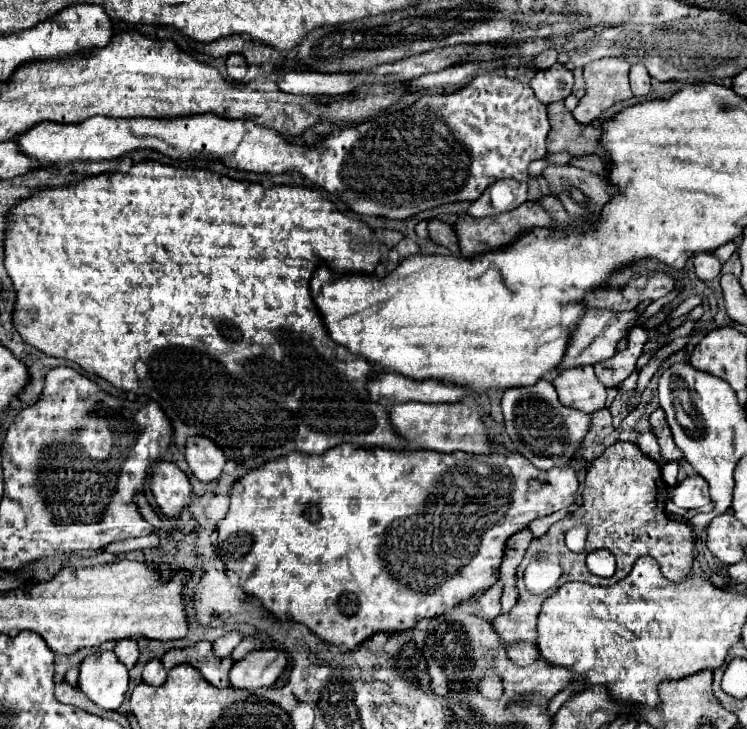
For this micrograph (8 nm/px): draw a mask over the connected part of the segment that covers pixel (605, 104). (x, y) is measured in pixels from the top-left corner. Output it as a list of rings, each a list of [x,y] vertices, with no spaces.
[[[602,58],[590,62],[584,68],[586,94],[580,98],[578,106],[572,110],[574,118],[582,124],[588,124],[610,108],[614,102],[632,98],[628,82],[630,64],[620,58]]]

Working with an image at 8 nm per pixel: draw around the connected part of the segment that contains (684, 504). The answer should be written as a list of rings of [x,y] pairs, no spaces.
[[[688,476],[672,488],[672,504],[680,510],[698,510],[710,504],[710,488],[702,476]]]

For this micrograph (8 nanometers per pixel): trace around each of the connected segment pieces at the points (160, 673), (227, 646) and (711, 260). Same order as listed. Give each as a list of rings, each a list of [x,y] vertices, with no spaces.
[[[150,658],[150,660],[144,664],[142,680],[144,680],[146,684],[152,684],[152,686],[160,686],[160,684],[166,680],[166,668],[162,666],[162,660],[160,660],[160,658]]]
[[[230,630],[226,632],[222,638],[214,640],[214,648],[216,648],[216,656],[230,656],[232,650],[240,644],[242,634],[238,630]]]
[[[702,252],[702,254],[696,254],[694,256],[694,270],[696,270],[696,276],[700,280],[708,282],[708,280],[714,280],[720,274],[722,264],[714,258],[714,254]]]

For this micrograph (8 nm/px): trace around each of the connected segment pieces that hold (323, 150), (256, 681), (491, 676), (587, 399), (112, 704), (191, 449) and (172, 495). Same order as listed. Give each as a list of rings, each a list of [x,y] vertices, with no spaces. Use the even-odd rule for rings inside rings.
[[[482,74],[482,76],[476,76],[466,88],[450,94],[450,96],[444,96],[442,98],[442,104],[444,104],[444,110],[430,110],[426,112],[428,116],[428,124],[422,122],[422,124],[414,124],[414,114],[406,114],[400,118],[400,112],[394,112],[394,114],[388,114],[388,116],[376,116],[376,120],[366,120],[364,124],[358,124],[352,126],[352,128],[346,128],[346,130],[338,130],[334,134],[330,134],[324,142],[320,142],[320,148],[318,144],[316,146],[310,146],[310,148],[302,148],[294,142],[288,142],[288,140],[282,140],[282,136],[276,136],[276,132],[268,130],[268,128],[260,128],[258,124],[252,124],[252,120],[220,120],[218,116],[189,116],[186,118],[171,118],[160,120],[104,120],[102,116],[94,116],[92,120],[84,120],[84,124],[52,124],[52,122],[40,122],[36,126],[32,126],[30,130],[22,132],[20,136],[14,138],[14,144],[22,150],[22,154],[26,154],[28,158],[32,160],[38,160],[38,162],[80,162],[80,160],[106,160],[106,158],[118,158],[126,152],[132,152],[136,148],[154,148],[154,150],[160,150],[162,154],[174,158],[174,160],[188,160],[188,158],[202,158],[202,160],[222,160],[226,166],[232,166],[232,168],[240,168],[240,170],[248,170],[248,172],[272,172],[272,174],[282,174],[282,172],[288,172],[288,170],[296,170],[300,172],[302,176],[306,176],[308,180],[312,180],[314,184],[322,186],[324,190],[328,190],[330,194],[342,198],[342,202],[352,208],[354,212],[358,214],[368,214],[368,216],[386,216],[386,218],[398,218],[398,220],[406,220],[422,210],[428,210],[428,208],[434,208],[434,206],[440,206],[440,204],[446,204],[446,202],[456,202],[456,200],[478,200],[480,194],[484,192],[484,188],[488,188],[492,182],[496,180],[502,180],[502,178],[514,178],[518,182],[524,182],[526,176],[528,176],[528,164],[532,160],[540,160],[546,156],[546,136],[550,132],[550,124],[548,124],[548,116],[546,116],[546,104],[542,104],[530,86],[524,86],[516,80],[510,80],[510,78],[502,78],[502,76],[496,76],[496,74]]]
[[[280,648],[254,650],[234,664],[230,680],[234,688],[258,690],[262,686],[272,686],[286,666],[288,666],[286,650]]]
[[[488,672],[486,676],[480,678],[480,684],[478,684],[478,690],[490,698],[490,700],[498,700],[500,694],[502,694],[502,684],[500,684],[500,678],[494,674],[494,672]]]
[[[592,366],[562,370],[554,376],[552,384],[560,396],[560,402],[568,408],[576,408],[580,412],[596,412],[604,408],[606,388],[596,378]]]
[[[114,652],[86,656],[80,664],[78,688],[104,710],[118,710],[128,690],[128,668]]]
[[[200,434],[188,438],[188,442],[186,442],[186,460],[188,460],[190,470],[202,482],[216,480],[222,474],[222,470],[228,462],[222,448],[214,440],[210,440],[206,436],[200,436]]]
[[[158,462],[152,468],[150,490],[160,512],[168,518],[178,518],[192,502],[192,484],[174,462]]]

